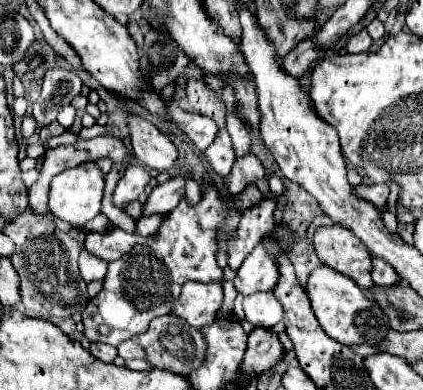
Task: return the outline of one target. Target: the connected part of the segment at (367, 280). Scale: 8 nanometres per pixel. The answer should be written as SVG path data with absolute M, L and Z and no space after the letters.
M339 224L317 228L313 246L325 266L349 276L359 288L371 290L375 286L371 280L371 254L353 232L347 232L347 228Z

